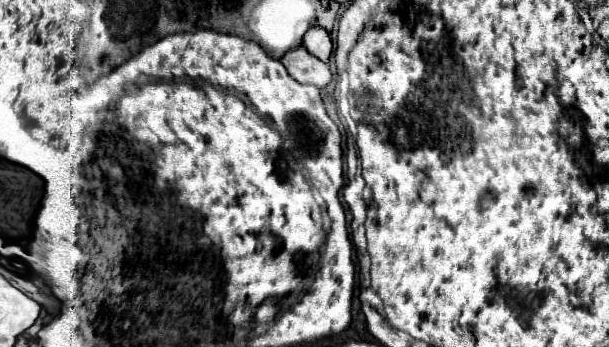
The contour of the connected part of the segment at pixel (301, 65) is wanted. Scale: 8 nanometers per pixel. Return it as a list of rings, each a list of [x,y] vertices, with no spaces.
[[[297,47],[293,51],[289,51],[281,63],[285,65],[287,73],[303,83],[303,85],[315,85],[319,89],[327,87],[327,83],[331,81],[331,71],[329,65],[319,61],[317,57],[313,57],[305,47]]]

